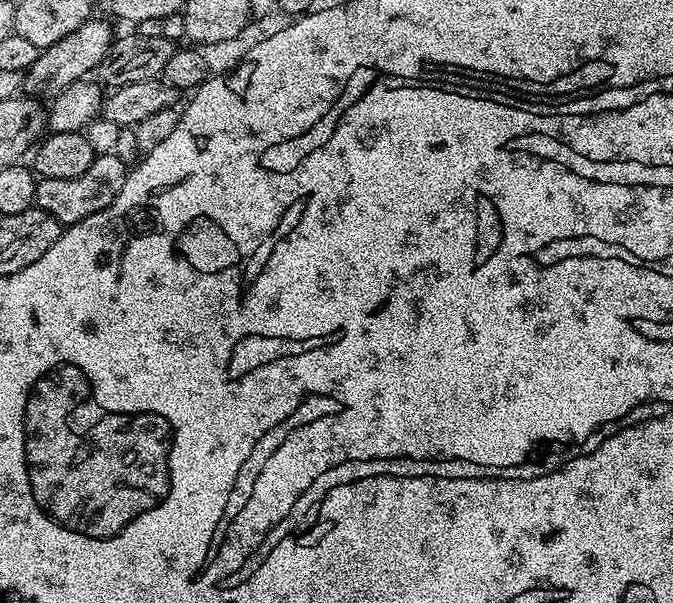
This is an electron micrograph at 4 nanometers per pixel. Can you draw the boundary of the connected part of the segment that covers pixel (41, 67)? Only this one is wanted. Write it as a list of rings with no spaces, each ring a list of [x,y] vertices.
[[[88,19],[85,24],[78,26],[78,30],[73,30],[71,34],[66,34],[66,38],[54,42],[54,46],[41,51],[34,66],[22,76],[22,88],[29,97],[51,98],[57,96],[59,92],[66,90],[66,86],[95,73],[102,58],[106,58],[106,50],[112,45],[114,39],[111,28],[113,25],[107,19],[96,19]]]

